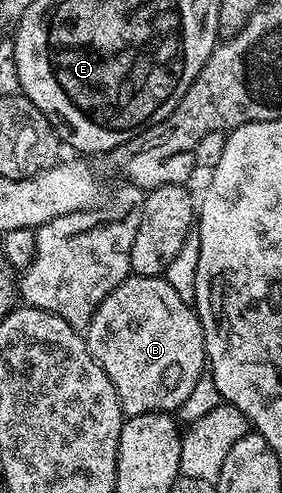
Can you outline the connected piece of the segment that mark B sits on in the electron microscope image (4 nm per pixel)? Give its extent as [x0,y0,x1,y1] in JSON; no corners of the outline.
[88,276,205,418]

